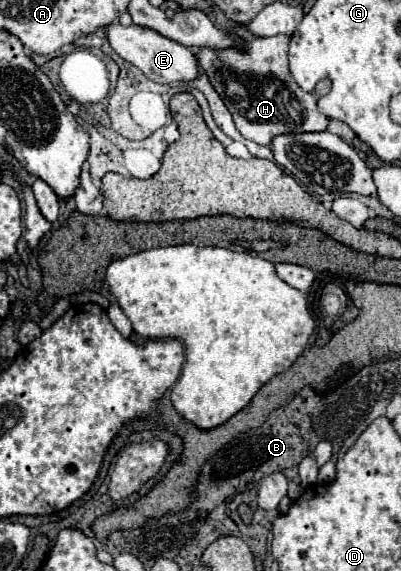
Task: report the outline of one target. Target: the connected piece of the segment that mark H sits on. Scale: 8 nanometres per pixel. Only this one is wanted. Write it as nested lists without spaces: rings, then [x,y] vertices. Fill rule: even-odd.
[[[279,34],[271,38],[255,38],[243,48],[229,48],[211,52],[201,48],[197,54],[201,70],[229,108],[237,130],[257,144],[267,146],[271,136],[287,132],[321,132],[327,130],[329,118],[317,110],[317,96],[303,92],[287,68],[289,36]]]

